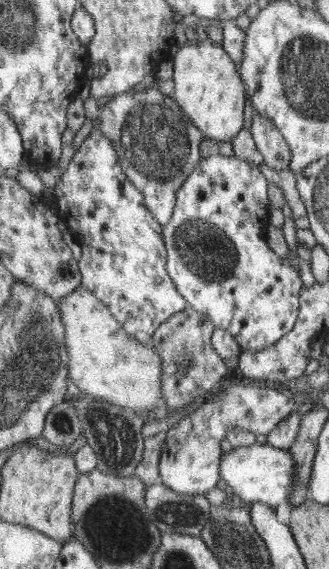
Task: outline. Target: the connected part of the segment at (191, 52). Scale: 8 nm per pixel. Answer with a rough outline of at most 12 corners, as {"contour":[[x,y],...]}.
{"contour":[[187,40],[174,97],[211,139],[243,125],[243,85],[223,45]]}

